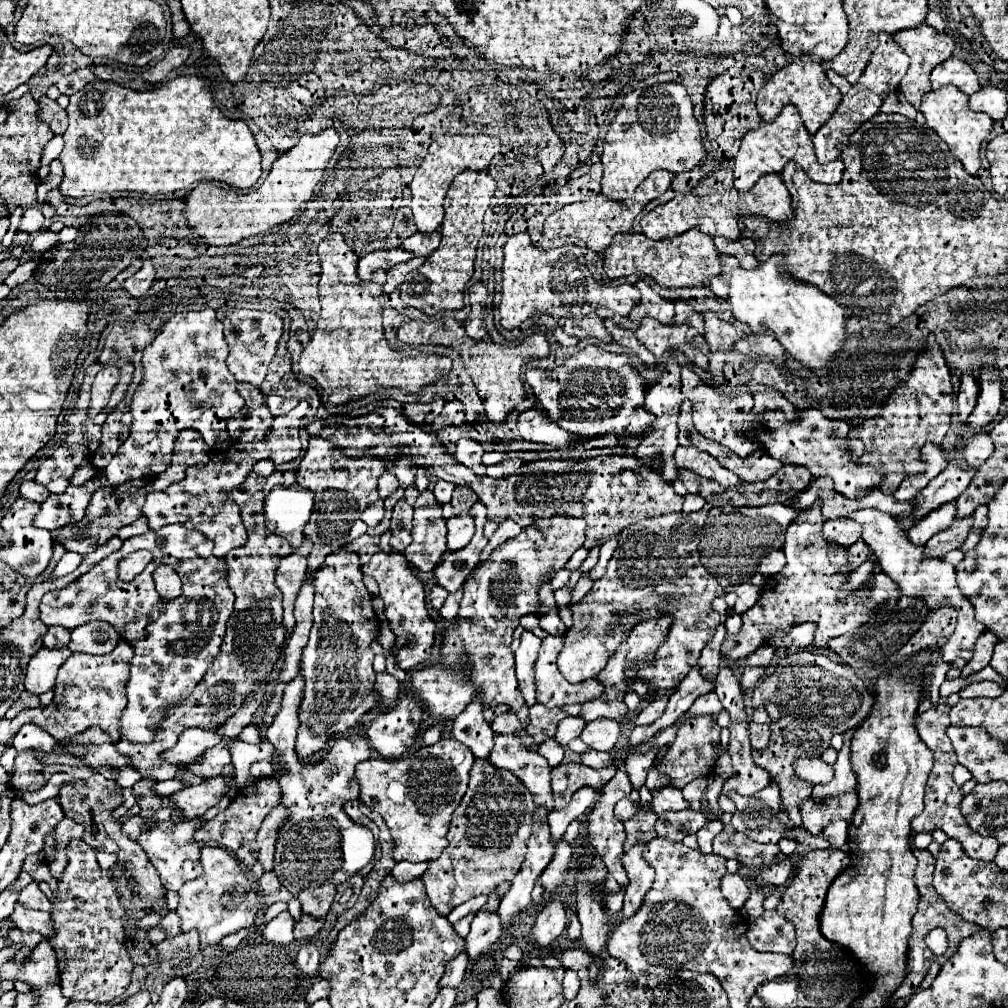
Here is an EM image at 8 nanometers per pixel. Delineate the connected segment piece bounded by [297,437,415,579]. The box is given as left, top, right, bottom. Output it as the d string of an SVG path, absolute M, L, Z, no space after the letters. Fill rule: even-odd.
M311 437L309 447L305 451L305 457L301 459L299 469L297 469L297 483L303 489L309 489L315 493L315 507L311 513L311 521L303 529L303 535L313 543L311 555L307 557L309 559L307 579L315 577L315 573L323 567L327 555L345 547L353 539L357 539L365 533L383 535L389 529L391 511L393 511L395 503L403 497L403 491L409 485L413 485L413 481L415 481L415 469L407 467L407 459L395 459L395 461L387 461L387 459L379 459L379 457L347 459L343 455L343 451L337 447L331 447L329 441L319 439L319 437ZM383 471L391 471L399 479L399 489L385 499L385 519L377 527L371 529L361 521L361 513L371 503L375 503L379 499L377 481L383 475Z

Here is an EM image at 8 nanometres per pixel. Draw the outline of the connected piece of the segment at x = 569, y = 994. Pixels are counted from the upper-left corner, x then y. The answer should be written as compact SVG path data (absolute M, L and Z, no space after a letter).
M565 971L565 979L563 979L563 987L565 987L565 999L573 999L580 989L580 980L575 971Z

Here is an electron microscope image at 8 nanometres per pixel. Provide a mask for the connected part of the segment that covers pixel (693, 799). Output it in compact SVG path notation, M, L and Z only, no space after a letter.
M699 777L699 779L691 781L687 787L683 787L683 795L691 803L691 809L695 809L695 811L701 809L705 787L707 787L707 777Z

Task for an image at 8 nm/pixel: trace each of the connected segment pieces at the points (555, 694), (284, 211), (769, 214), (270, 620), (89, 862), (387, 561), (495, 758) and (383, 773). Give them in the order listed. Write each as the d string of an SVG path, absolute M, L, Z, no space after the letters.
M547 635L541 641L539 657L535 661L535 679L537 679L537 701L545 707L563 707L569 703L585 703L593 697L599 697L603 685L597 679L589 679L577 685L567 683L557 669L557 655L563 647L561 637Z
M325 129L319 135L303 135L291 151L279 155L265 183L245 195L215 187L211 181L201 181L185 199L187 207L183 217L193 231L191 241L201 239L205 245L235 245L247 237L265 233L275 225L287 223L300 211L313 209L313 205L317 205L313 199L317 191L313 193L313 189L323 177L338 142L339 135L335 129Z
M775 173L763 175L763 179L759 179L759 183L747 193L739 193L739 191L731 189L731 191L721 191L721 193L705 195L705 197L697 197L693 193L677 195L673 201L659 205L651 213L647 213L641 219L641 229L643 229L643 235L653 239L653 241L677 237L689 229L699 229L701 233L707 233L711 237L721 235L725 239L737 241L739 239L737 219L745 217L745 215L761 215L761 217L767 217L771 221L777 221L777 223L793 217L791 195L789 195L789 191L787 191L787 187L779 175L775 175Z
M271 459L259 461L254 465L245 483L233 489L228 496L239 506L240 515L248 533L248 541L239 550L239 557L235 553L227 555L227 567L229 567L227 579L229 579L231 591L235 593L235 611L227 621L227 633L221 643L221 653L217 655L213 665L207 669L205 677L199 681L195 691L165 713L149 745L131 743L119 733L119 741L115 747L123 755L131 757L133 767L139 769L141 775L155 775L155 779L159 781L173 779L177 771L181 769L181 763L169 763L165 759L159 759L161 753L173 749L179 733L183 733L189 727L215 731L215 727L219 727L223 719L229 719L241 707L243 695L247 695L247 691L251 691L255 683L261 683L267 675L271 675L275 659L281 657L279 647L285 645L287 637L281 625L283 597L279 587L275 585L275 572L279 559L291 554L293 549L285 538L270 533L265 525L263 511L265 495L262 493L262 487L274 471L275 465Z
M73 839L67 845L67 855L69 855L69 865L63 873L63 879L59 881L57 901L53 901L53 911L51 911L57 935L53 939L49 939L57 953L63 995L71 1001L87 999L87 1001L111 1003L115 997L119 997L127 989L127 985L131 981L131 971L135 967L125 949L125 933L123 933L125 911L121 909L121 905L117 901L115 885L111 881L109 871L99 867L95 851L91 851L91 847L87 847L87 843L83 843L83 839Z
M375 553L367 565L361 567L365 575L371 575L379 583L379 597L385 601L385 617L389 621L391 631L397 637L391 655L397 659L397 665L403 671L413 671L425 665L431 659L431 647L435 641L435 621L429 617L429 609L425 603L423 583L415 577L411 567L407 565L401 553Z
M495 735L495 747L489 761L511 771L533 795L533 801L547 811L553 811L553 789L551 789L551 769L547 759L537 751L527 751L519 747L515 735Z
M439 739L435 745L423 747L409 755L407 759L397 759L397 761L387 761L387 759L367 759L355 767L355 777L361 787L361 801L381 813L385 819L391 837L395 841L395 851L393 859L395 861L433 861L441 855L441 851L447 847L447 827L451 821L451 815L457 807L457 803L463 799L469 783L469 771L471 765L475 763L473 753L459 741L455 739Z

